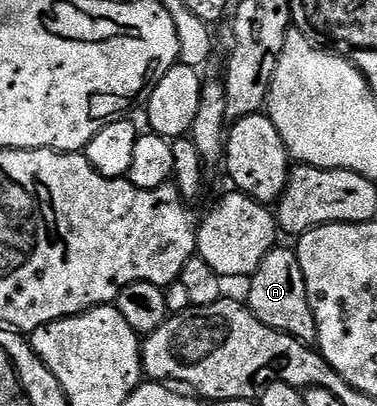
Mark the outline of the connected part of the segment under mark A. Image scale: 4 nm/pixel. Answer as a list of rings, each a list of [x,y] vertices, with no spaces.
[[[275,247],[259,263],[259,267],[248,278],[249,298],[247,304],[251,312],[267,327],[283,331],[304,345],[316,346],[317,324],[307,299],[307,283],[303,279],[303,267],[299,267],[296,248]]]

